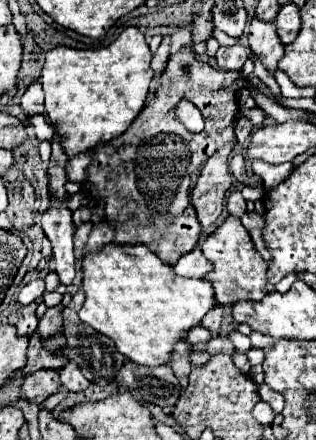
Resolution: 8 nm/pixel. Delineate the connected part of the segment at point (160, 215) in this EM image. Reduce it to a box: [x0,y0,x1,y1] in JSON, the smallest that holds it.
[83,45,249,265]

